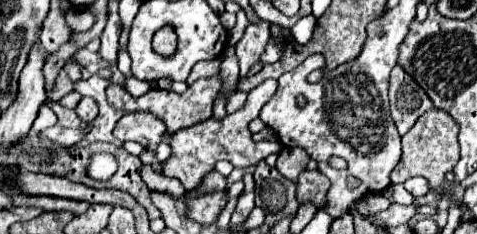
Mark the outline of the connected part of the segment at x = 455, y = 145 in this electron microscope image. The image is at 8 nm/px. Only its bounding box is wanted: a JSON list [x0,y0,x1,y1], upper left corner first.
[391,108,459,188]

